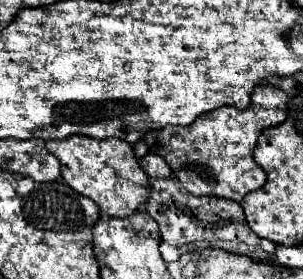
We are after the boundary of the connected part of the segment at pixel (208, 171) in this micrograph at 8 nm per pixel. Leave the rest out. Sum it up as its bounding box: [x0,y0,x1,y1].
[143,83,287,203]

